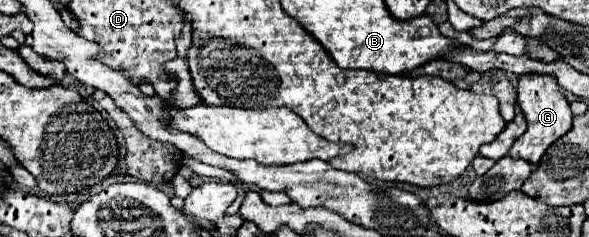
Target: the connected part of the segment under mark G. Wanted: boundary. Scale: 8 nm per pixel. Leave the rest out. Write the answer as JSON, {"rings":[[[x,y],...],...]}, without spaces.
{"rings":[[[523,75],[523,77],[519,77],[517,103],[525,113],[527,131],[517,139],[517,143],[513,143],[513,147],[509,149],[509,157],[525,159],[531,165],[537,165],[541,161],[543,153],[547,151],[547,147],[571,129],[573,113],[569,109],[569,101],[563,97],[557,81],[553,81],[551,75]]]}

